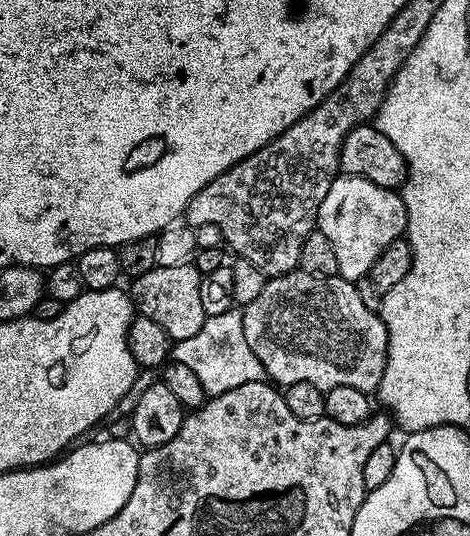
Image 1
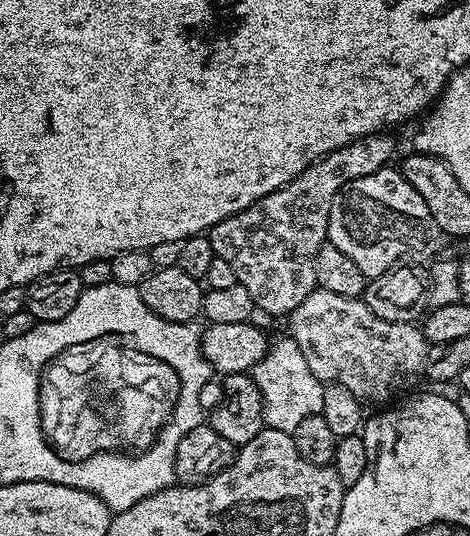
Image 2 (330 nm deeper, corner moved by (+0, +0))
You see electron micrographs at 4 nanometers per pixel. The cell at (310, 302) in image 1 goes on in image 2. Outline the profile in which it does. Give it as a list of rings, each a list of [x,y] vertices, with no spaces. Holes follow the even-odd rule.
[[[317,287],[313,292],[309,294],[306,298],[302,298],[302,302],[298,305],[297,308],[294,309],[293,312],[290,313],[290,315],[287,317],[286,323],[288,323],[288,328],[287,331],[290,333],[292,341],[296,343],[298,346],[298,350],[302,350],[302,355],[303,357],[306,358],[306,366],[310,366],[310,374],[314,374],[317,376],[317,378],[322,381],[324,384],[341,384],[342,386],[346,386],[346,390],[350,390],[350,394],[354,394],[358,399],[361,400],[361,402],[367,402],[368,400],[372,404],[380,404],[383,405],[385,402],[383,400],[388,400],[391,398],[391,396],[396,396],[399,394],[399,392],[404,392],[407,390],[408,387],[411,386],[412,383],[415,382],[416,379],[421,379],[423,370],[424,370],[424,359],[426,358],[426,354],[428,353],[429,350],[429,343],[427,340],[424,338],[423,331],[415,323],[410,323],[410,324],[403,324],[402,322],[386,322],[386,318],[378,318],[378,314],[374,314],[374,310],[370,310],[367,306],[365,306],[363,299],[360,298],[342,298],[342,294],[330,294],[330,290],[326,290],[325,288],[322,287]]]

